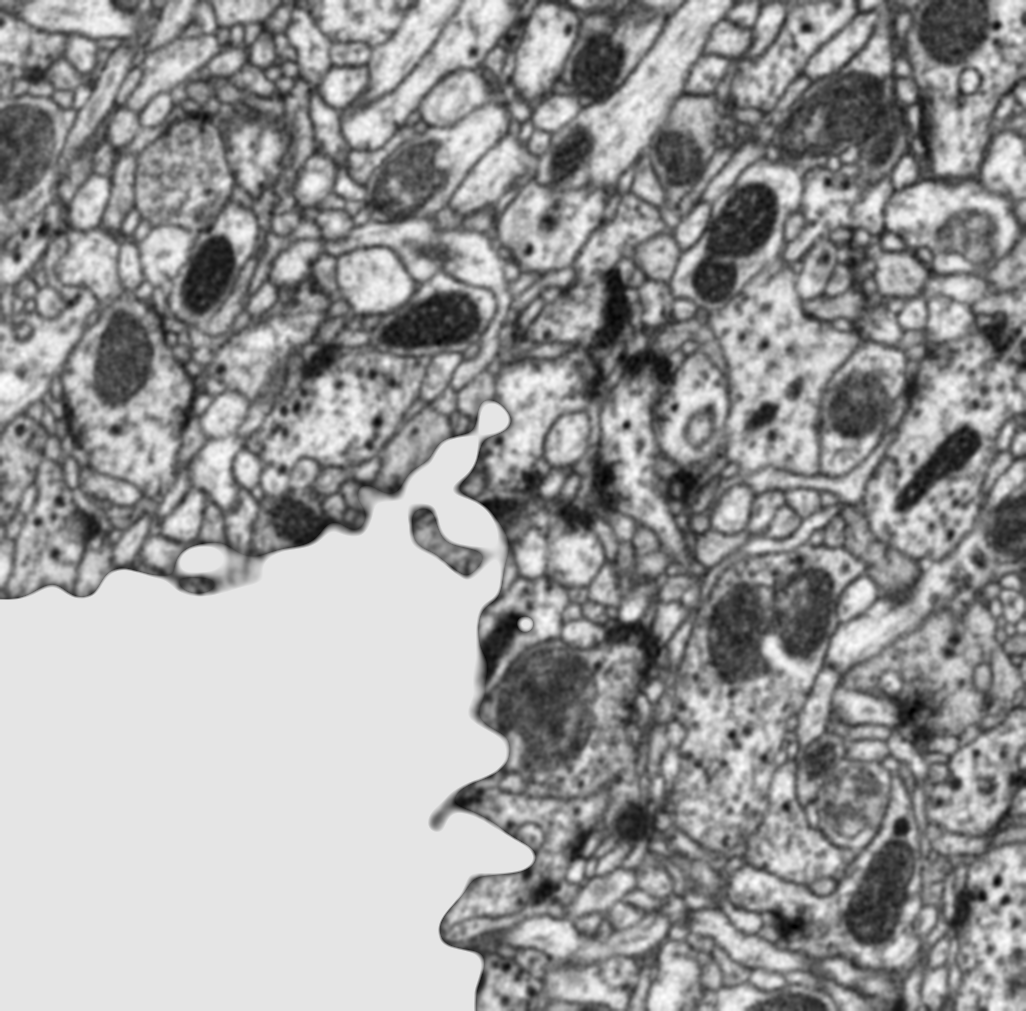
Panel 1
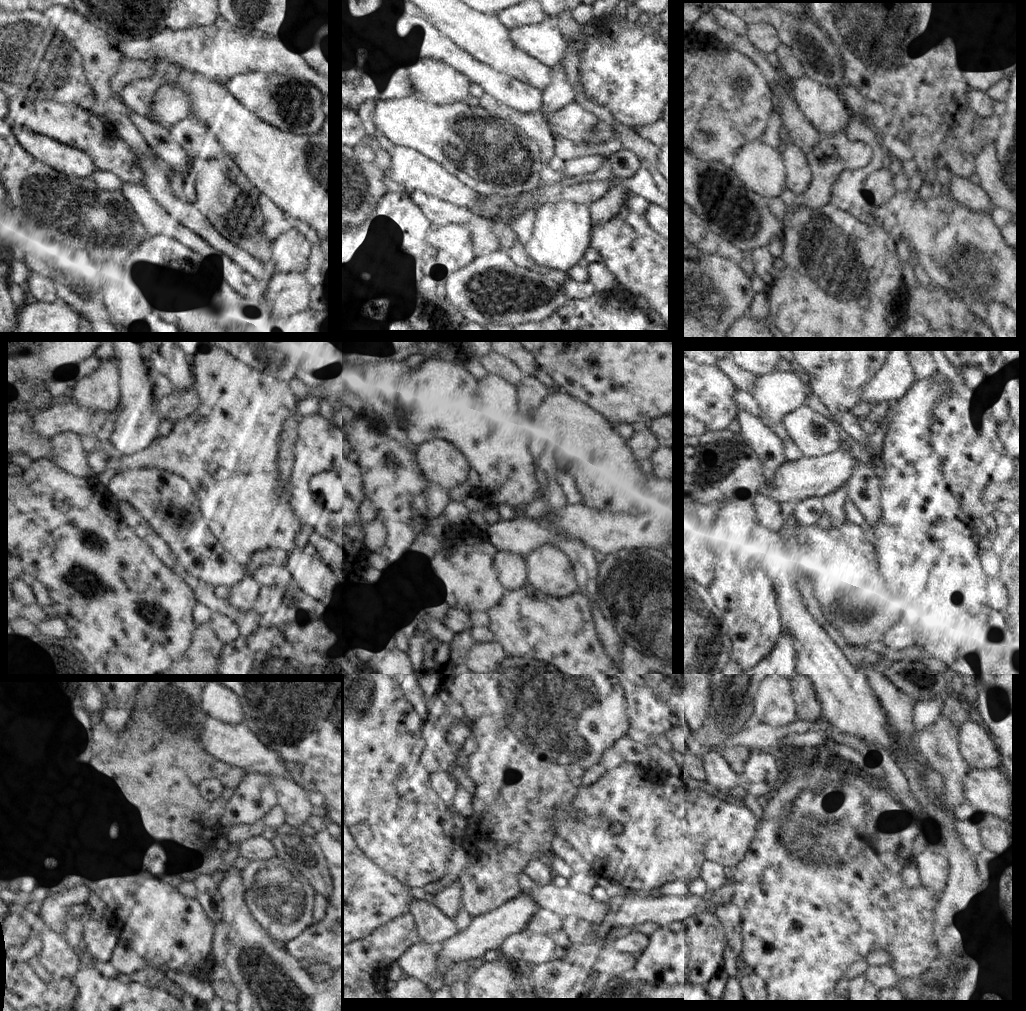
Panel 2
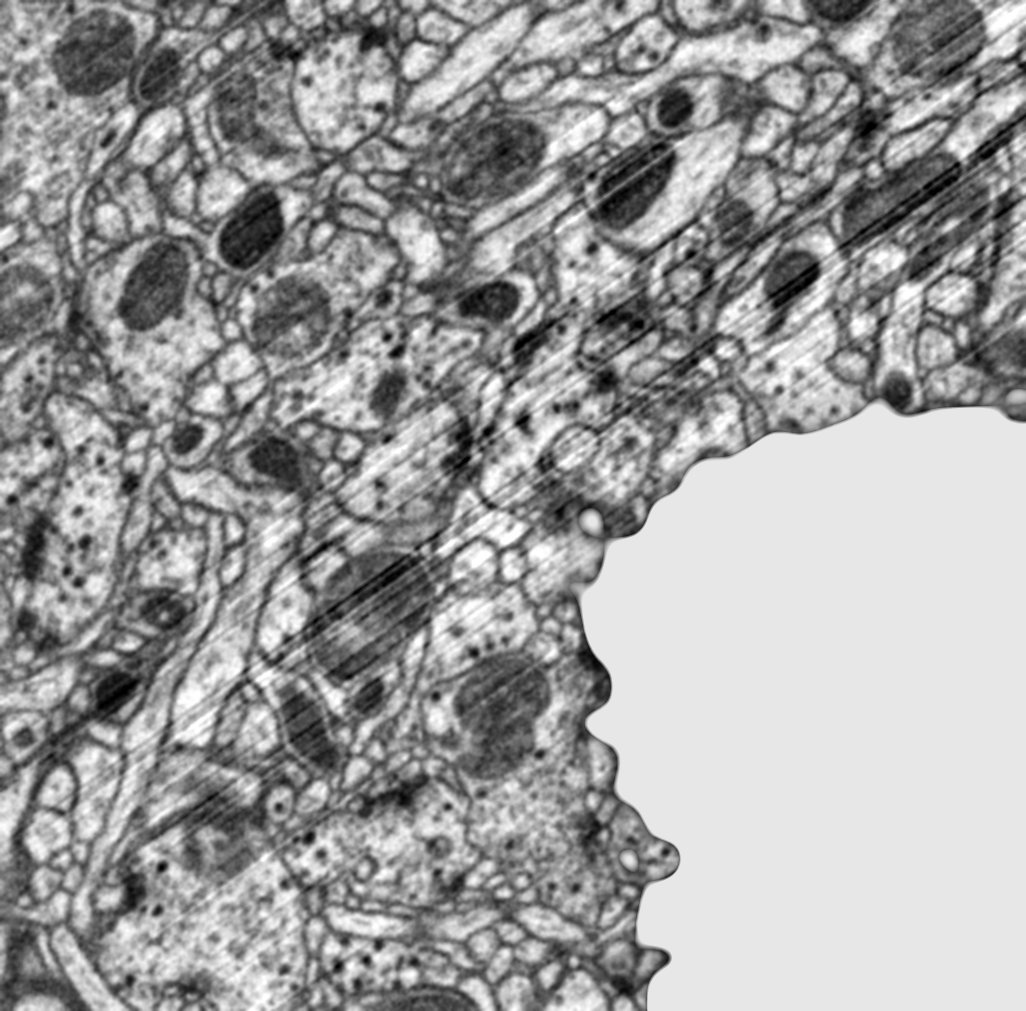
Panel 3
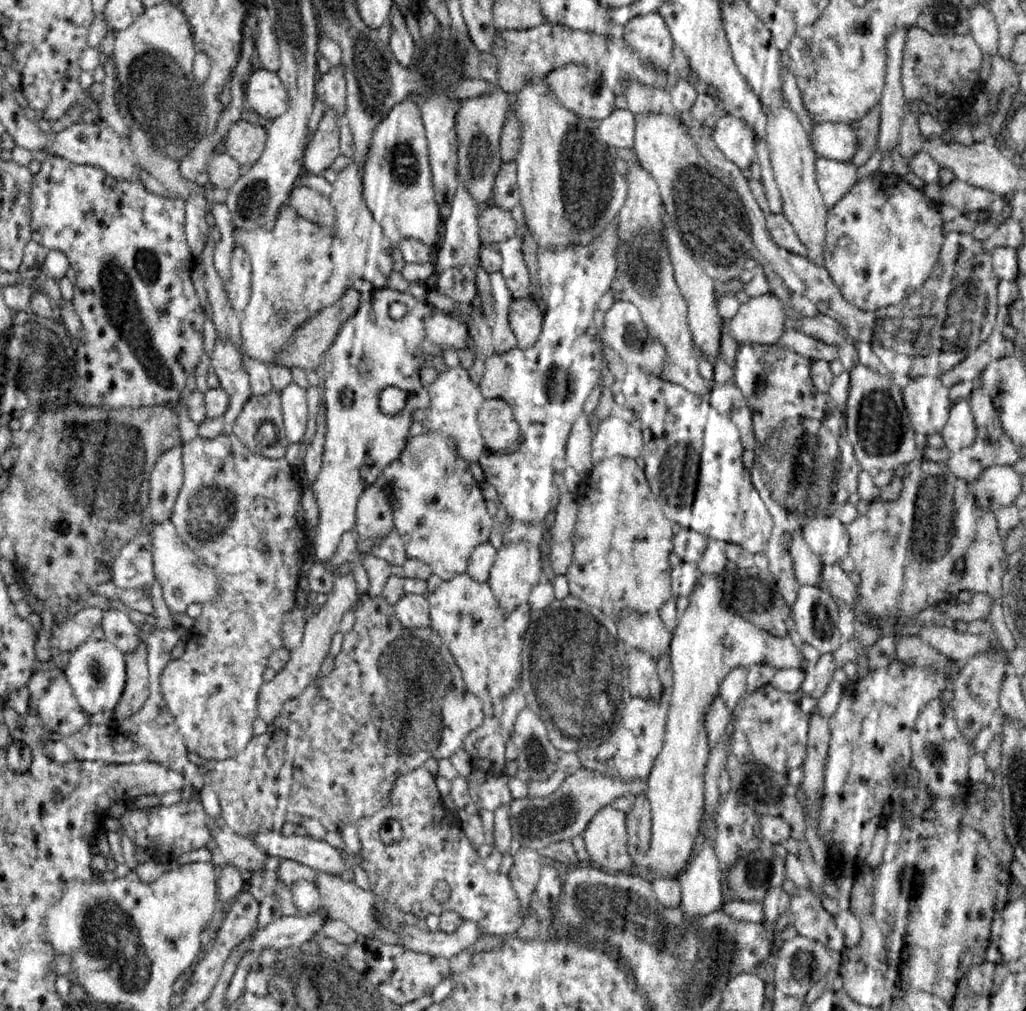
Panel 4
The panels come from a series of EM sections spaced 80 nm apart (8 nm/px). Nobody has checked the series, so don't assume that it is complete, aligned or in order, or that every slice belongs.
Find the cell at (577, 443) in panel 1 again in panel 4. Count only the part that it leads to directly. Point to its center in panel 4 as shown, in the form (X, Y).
(499, 429)

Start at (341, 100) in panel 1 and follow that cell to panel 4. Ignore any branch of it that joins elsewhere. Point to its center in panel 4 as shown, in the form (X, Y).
(834, 179)

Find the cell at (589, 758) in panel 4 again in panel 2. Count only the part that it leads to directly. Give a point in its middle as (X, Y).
(743, 598)

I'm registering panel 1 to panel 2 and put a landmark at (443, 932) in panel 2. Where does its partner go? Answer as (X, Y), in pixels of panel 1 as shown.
(712, 901)

